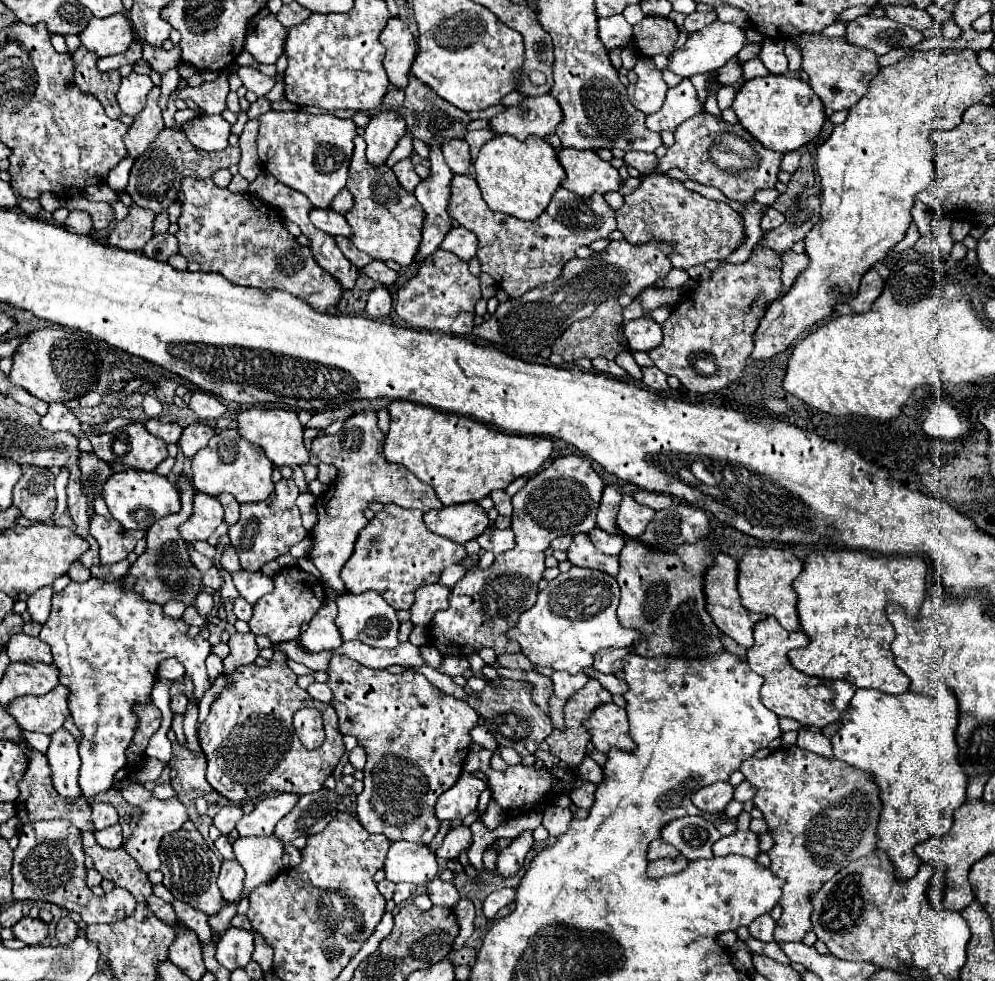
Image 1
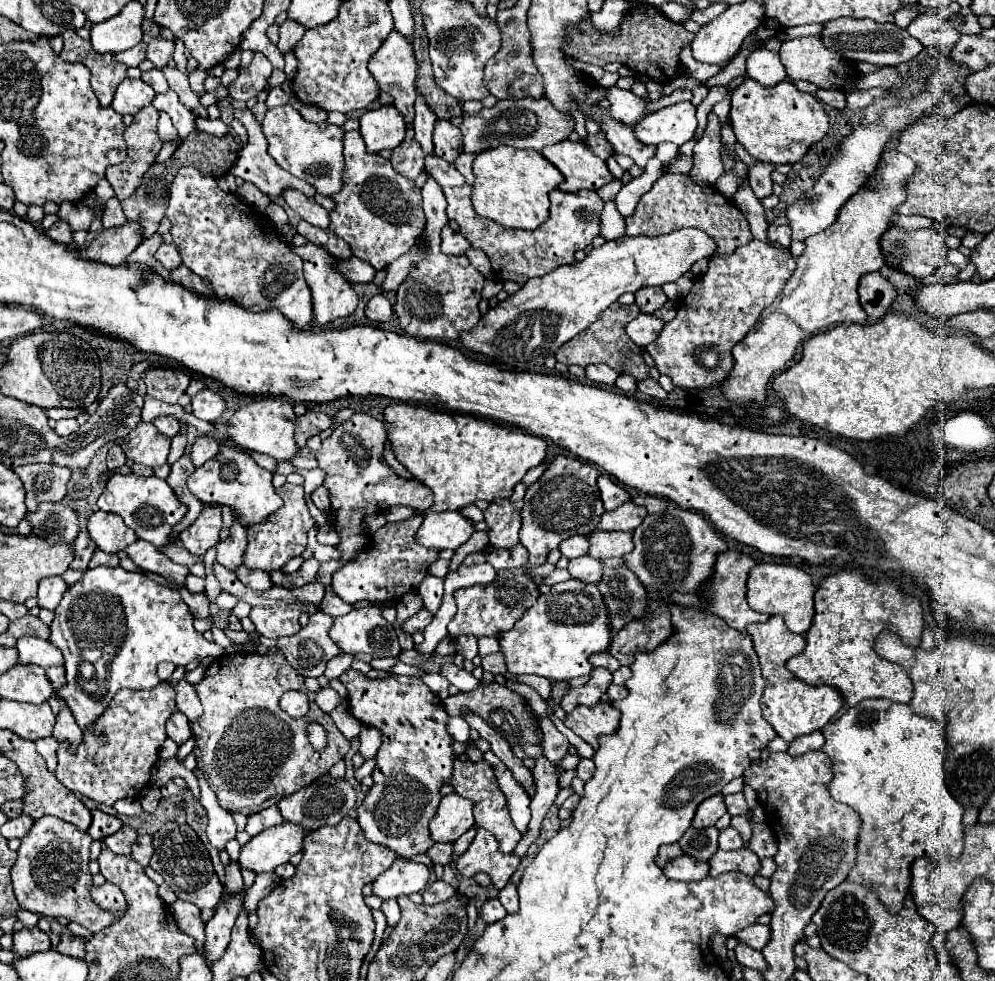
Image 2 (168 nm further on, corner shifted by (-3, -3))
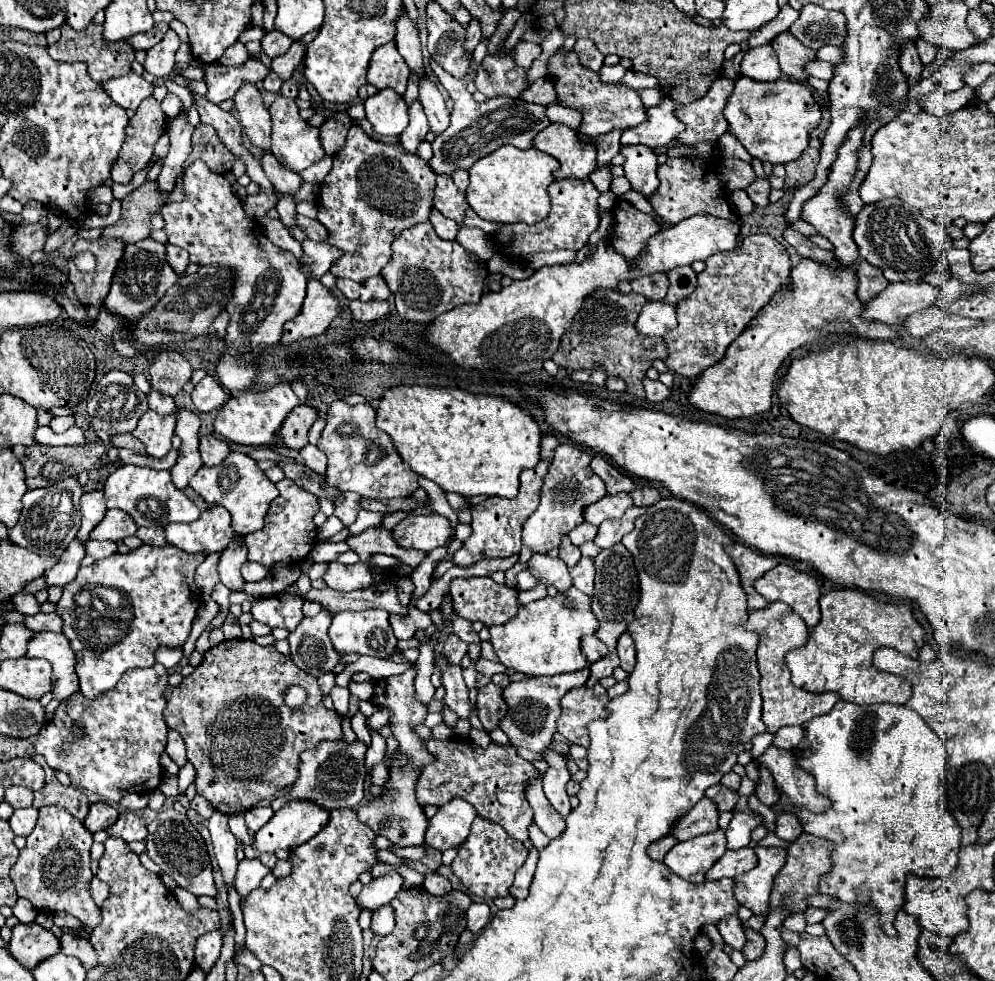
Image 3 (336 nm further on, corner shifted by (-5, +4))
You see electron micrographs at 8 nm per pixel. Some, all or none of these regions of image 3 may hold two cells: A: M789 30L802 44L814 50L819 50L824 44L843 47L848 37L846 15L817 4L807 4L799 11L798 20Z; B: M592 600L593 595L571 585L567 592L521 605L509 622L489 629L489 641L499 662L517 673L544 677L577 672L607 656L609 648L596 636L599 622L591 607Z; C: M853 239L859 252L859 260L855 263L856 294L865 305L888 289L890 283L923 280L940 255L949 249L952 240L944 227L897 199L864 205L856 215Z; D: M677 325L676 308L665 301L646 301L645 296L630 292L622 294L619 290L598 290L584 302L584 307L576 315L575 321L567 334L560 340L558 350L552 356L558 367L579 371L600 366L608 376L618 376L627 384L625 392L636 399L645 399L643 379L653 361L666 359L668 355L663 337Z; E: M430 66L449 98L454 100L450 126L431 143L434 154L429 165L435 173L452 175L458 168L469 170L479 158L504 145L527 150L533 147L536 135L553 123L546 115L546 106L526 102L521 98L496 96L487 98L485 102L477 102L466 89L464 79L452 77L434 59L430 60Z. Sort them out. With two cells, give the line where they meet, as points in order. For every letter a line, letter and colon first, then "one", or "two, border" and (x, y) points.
A: one
B: two, border (595, 635), (589, 634), (580, 642), (581, 652), (589, 663)
C: two, border (859, 257), (875, 265), (890, 282)
D: two, border (646, 301), (636, 316), (634, 326), (644, 335), (659, 335), (662, 337)
E: one

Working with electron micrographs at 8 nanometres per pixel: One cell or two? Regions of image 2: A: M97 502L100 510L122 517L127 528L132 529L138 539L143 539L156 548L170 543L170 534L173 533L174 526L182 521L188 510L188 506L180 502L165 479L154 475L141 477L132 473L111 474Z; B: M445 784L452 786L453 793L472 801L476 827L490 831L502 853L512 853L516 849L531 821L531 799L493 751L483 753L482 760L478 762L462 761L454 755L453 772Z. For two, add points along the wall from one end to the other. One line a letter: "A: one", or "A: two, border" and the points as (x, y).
A: one
B: two, border (483, 758), (495, 770), (497, 784), (501, 793), (506, 798), (512, 824), (522, 836)

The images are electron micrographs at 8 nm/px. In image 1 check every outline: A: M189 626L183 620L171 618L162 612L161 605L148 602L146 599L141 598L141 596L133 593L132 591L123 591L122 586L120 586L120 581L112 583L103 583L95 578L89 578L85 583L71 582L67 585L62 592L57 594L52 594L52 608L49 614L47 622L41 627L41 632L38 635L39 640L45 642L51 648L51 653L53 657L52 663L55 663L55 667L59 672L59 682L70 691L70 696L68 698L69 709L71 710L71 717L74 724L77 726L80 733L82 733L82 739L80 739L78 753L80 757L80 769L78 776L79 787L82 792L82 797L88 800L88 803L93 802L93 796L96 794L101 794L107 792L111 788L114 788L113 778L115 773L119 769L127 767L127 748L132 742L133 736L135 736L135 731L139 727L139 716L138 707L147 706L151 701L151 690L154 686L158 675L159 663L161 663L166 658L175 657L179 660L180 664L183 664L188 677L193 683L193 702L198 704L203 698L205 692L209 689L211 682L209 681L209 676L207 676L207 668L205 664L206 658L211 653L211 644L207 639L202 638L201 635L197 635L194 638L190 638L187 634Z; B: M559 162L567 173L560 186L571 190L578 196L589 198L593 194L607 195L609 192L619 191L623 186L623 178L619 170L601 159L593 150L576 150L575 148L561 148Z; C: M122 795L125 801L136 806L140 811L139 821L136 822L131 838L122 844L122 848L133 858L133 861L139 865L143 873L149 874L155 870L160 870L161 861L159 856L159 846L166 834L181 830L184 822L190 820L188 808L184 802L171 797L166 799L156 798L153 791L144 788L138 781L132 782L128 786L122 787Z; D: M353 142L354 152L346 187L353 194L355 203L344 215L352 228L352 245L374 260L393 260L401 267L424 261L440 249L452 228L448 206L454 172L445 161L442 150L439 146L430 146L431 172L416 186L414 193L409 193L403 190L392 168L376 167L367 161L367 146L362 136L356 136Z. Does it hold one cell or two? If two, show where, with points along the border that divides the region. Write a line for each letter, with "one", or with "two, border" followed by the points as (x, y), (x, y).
A: one
B: one
C: one
D: two, border (414, 193), (425, 214), (422, 225), (422, 240), (419, 243), (415, 256), (416, 262)

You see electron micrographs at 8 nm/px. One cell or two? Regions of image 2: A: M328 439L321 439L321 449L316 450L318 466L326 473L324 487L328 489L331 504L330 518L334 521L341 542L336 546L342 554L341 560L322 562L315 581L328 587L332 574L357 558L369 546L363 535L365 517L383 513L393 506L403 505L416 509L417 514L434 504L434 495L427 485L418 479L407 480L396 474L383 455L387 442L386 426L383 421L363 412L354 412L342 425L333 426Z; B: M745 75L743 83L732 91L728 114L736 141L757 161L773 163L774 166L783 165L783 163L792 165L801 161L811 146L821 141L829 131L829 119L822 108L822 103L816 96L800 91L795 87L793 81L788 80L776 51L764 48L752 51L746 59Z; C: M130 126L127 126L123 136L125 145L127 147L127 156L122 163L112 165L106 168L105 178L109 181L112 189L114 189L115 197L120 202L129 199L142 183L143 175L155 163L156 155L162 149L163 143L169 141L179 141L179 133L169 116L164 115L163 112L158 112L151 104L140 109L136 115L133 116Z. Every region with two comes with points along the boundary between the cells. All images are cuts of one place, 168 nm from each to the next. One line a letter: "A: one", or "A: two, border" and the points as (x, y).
A: one
B: two, border (745, 78), (753, 78), (768, 86), (787, 78)
C: two, border (159, 112), (156, 131), (163, 142)

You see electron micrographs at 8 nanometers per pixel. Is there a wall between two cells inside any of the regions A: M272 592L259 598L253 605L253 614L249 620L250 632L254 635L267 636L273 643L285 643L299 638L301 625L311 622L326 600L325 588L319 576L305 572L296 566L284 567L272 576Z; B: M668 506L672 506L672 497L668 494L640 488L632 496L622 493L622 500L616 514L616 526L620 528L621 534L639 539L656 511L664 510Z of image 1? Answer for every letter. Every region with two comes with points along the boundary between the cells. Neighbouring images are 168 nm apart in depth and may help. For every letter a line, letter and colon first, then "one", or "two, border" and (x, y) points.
A: one
B: two, border (632, 494), (632, 497), (638, 503), (647, 505), (655, 511)

